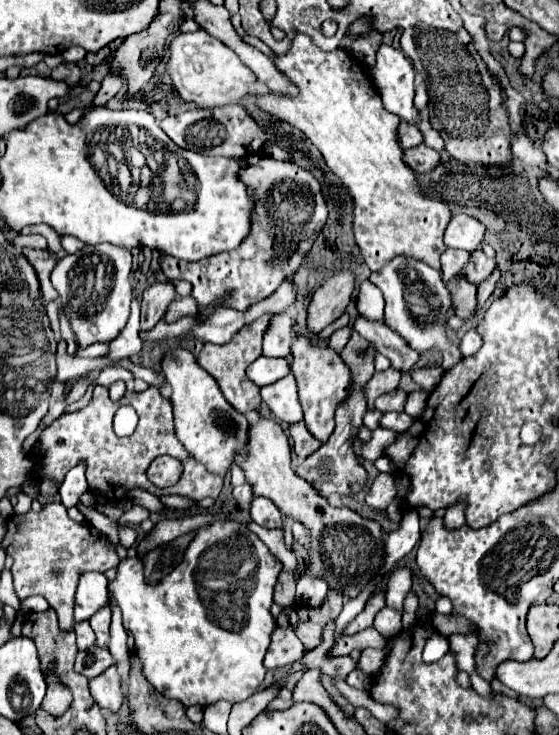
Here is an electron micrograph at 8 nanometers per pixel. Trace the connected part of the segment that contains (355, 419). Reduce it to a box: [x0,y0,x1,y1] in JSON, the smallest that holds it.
[296,396,368,496]

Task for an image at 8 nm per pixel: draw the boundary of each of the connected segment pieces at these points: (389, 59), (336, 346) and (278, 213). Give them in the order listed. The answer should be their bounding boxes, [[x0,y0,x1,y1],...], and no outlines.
[[372,42,418,122],[328,328,350,354],[160,158,328,310]]

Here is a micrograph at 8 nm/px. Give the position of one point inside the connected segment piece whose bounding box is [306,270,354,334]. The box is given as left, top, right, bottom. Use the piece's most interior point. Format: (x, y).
(330, 300)

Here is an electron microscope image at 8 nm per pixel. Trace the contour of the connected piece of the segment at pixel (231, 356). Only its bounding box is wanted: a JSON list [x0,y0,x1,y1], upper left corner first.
[198,316,270,412]

